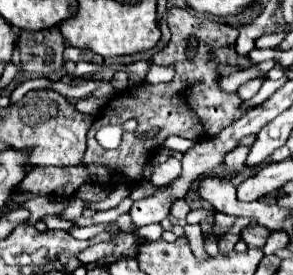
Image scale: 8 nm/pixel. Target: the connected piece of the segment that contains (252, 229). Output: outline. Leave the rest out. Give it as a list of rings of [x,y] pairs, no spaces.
[[[250,225],[244,227],[240,233],[240,239],[250,247],[250,249],[262,249],[266,245],[266,239],[270,237],[272,229],[262,227],[262,225]]]

